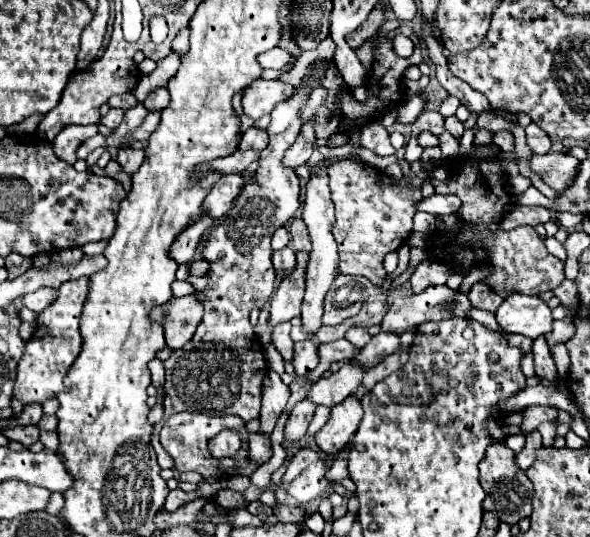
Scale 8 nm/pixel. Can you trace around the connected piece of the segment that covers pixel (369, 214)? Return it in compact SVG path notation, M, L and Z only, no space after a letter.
M349 159L335 161L329 167L329 187L337 219L333 237L339 245L339 273L363 275L371 283L381 285L387 275L383 269L383 257L409 239L413 215L417 211L415 203L421 201L421 191L409 189L407 179L389 179L383 171Z

